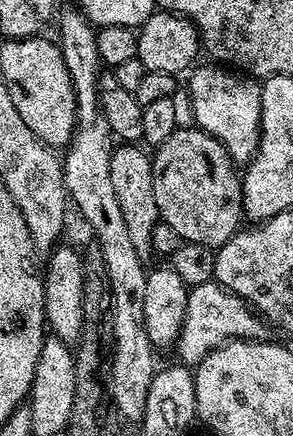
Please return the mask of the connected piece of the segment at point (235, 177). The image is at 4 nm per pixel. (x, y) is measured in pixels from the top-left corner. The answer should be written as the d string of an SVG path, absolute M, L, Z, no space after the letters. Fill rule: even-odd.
M177 128L162 145L155 147L151 159L154 204L160 213L159 221L170 224L184 242L219 248L241 229L244 210L242 178L221 142L199 128Z

